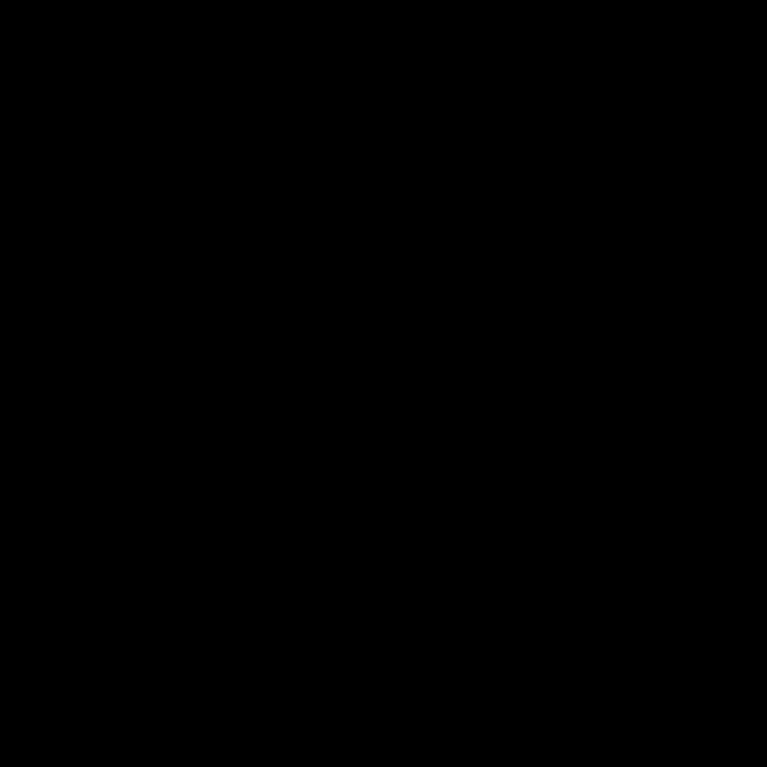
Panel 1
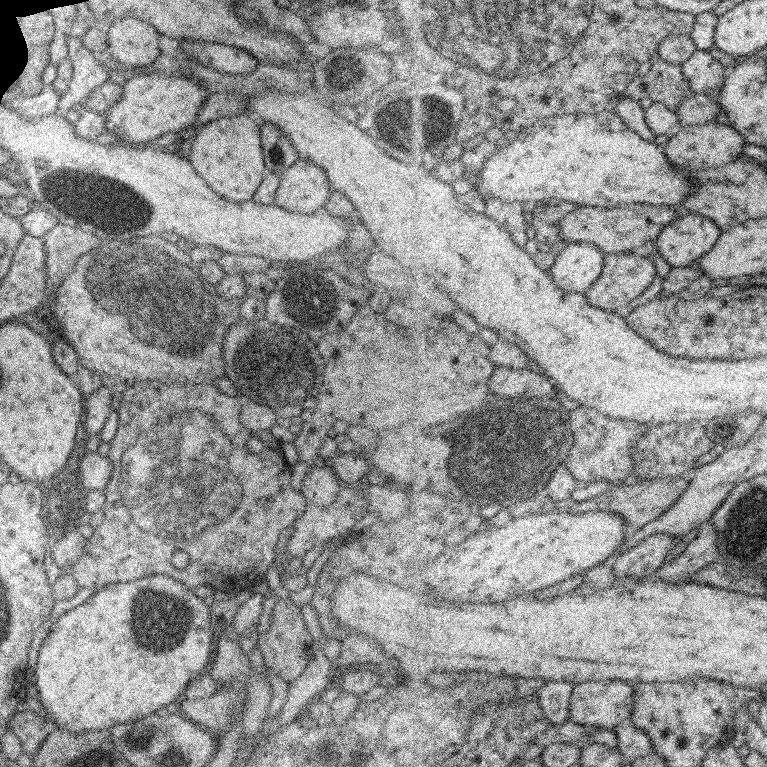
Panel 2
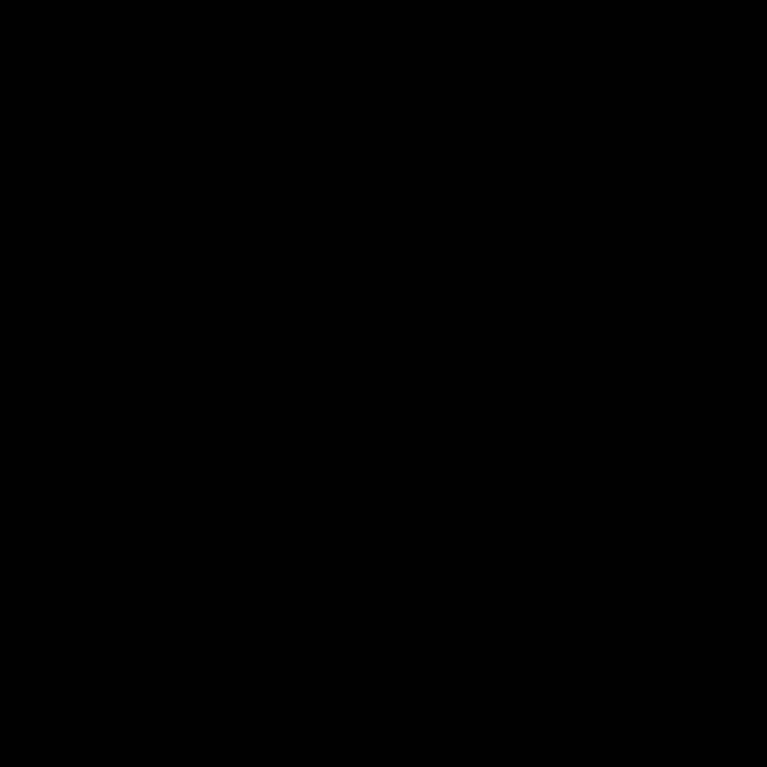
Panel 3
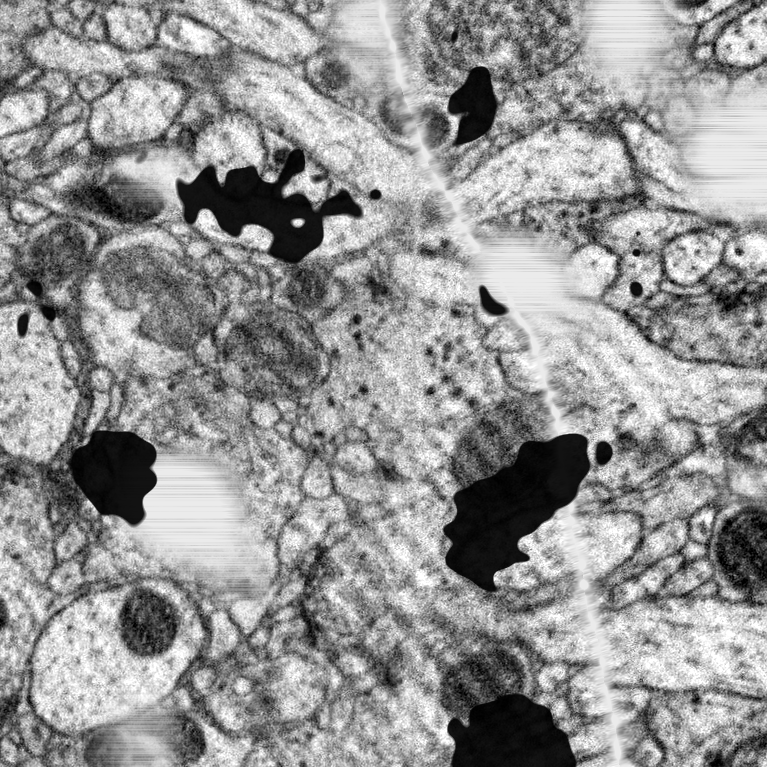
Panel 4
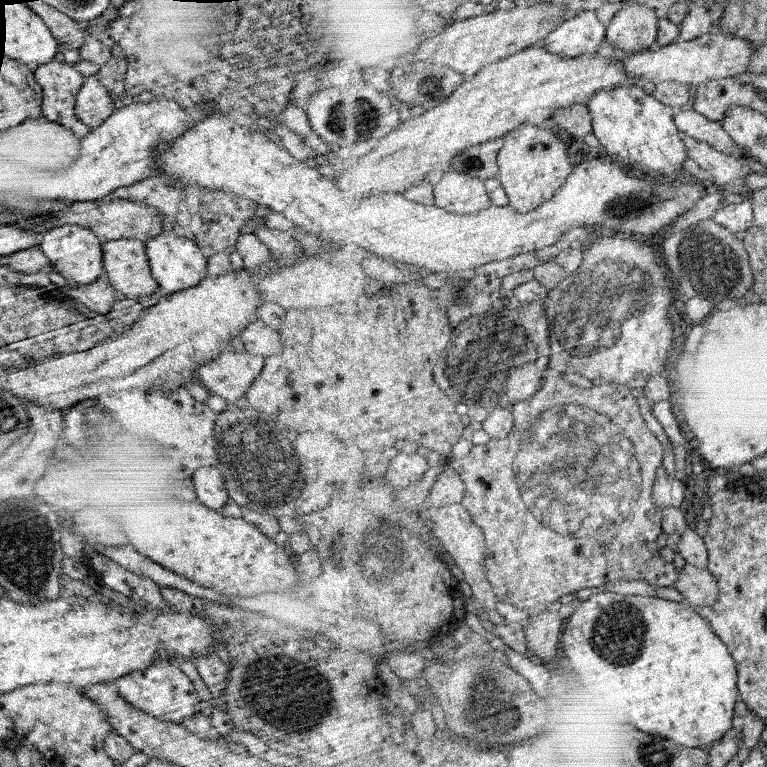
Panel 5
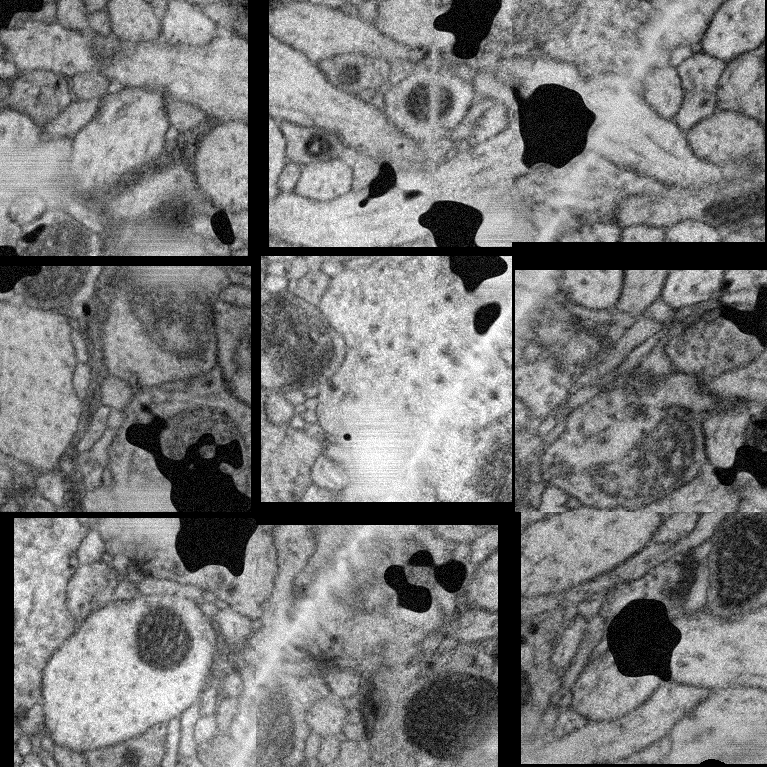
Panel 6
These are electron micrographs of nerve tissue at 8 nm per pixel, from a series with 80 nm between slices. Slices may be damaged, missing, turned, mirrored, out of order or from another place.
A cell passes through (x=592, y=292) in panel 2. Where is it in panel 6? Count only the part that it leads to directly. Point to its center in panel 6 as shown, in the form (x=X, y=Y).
(x=646, y=274)

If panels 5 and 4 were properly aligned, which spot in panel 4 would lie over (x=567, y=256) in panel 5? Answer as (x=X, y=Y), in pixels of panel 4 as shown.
(x=197, y=248)

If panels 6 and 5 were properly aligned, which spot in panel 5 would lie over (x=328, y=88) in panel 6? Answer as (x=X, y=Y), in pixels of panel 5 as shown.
(x=455, y=104)

